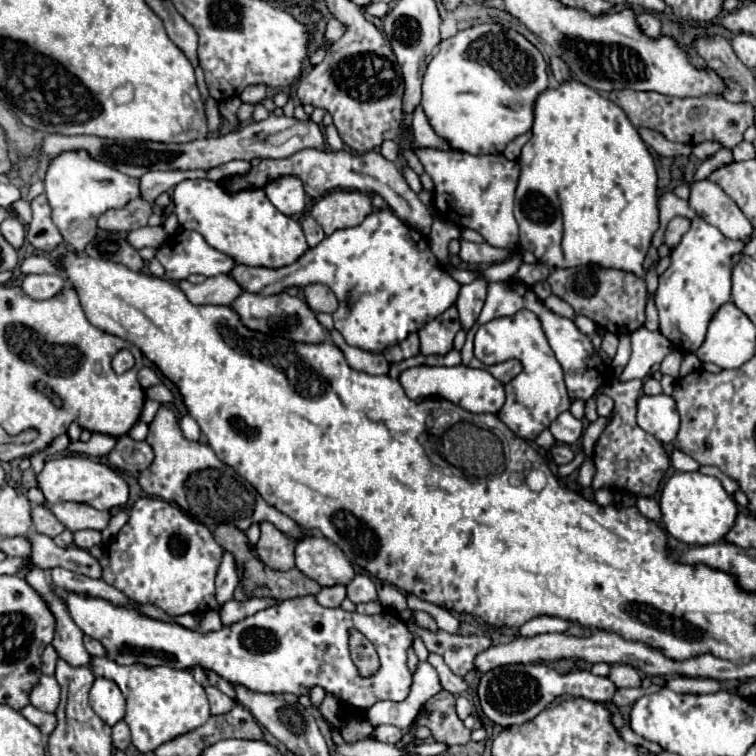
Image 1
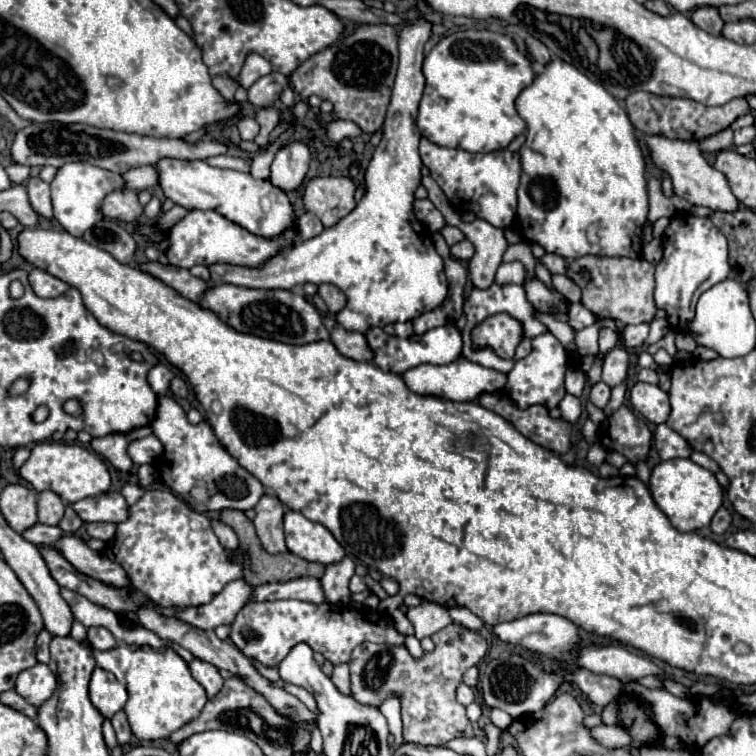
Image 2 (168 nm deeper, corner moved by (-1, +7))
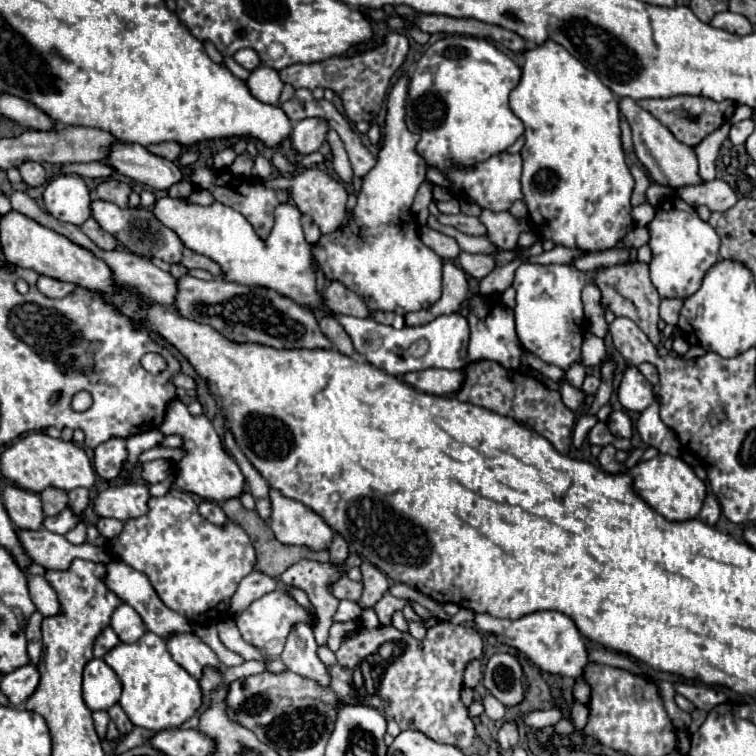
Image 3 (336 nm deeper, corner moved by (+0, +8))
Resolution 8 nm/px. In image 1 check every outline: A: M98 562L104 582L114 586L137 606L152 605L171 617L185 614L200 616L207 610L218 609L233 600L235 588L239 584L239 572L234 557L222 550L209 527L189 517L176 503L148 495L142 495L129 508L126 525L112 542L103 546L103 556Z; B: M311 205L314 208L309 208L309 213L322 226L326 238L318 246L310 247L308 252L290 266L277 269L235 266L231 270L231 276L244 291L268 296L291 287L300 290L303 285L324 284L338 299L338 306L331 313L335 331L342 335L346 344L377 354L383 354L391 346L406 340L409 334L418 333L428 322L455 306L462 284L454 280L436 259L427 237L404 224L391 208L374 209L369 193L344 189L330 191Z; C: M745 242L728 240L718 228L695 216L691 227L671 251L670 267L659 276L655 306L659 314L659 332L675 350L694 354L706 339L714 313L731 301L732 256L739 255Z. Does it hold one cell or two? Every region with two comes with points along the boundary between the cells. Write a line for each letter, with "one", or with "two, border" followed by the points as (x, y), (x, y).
A: two, border (225, 551), (214, 578), (215, 604), (218, 607)
B: two, border (375, 210), (356, 225), (338, 228), (327, 236)
C: one

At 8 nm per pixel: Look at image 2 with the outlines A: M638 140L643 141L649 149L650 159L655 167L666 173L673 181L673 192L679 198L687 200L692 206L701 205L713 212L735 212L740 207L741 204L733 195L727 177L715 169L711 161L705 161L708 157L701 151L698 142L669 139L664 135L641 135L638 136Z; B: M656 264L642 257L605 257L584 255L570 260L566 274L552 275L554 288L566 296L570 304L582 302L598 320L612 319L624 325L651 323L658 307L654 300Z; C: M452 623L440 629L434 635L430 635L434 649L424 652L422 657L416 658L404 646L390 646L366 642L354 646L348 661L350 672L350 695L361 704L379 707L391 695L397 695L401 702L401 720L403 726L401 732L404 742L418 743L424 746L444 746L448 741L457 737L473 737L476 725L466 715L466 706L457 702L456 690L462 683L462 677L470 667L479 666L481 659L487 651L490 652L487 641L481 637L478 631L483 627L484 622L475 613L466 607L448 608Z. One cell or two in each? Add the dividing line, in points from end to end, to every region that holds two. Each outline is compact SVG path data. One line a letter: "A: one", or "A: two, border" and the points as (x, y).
A: one
B: two, border (565, 274), (579, 288), (582, 301)
C: two, border (452, 622), (456, 621), (466, 628), (477, 632)

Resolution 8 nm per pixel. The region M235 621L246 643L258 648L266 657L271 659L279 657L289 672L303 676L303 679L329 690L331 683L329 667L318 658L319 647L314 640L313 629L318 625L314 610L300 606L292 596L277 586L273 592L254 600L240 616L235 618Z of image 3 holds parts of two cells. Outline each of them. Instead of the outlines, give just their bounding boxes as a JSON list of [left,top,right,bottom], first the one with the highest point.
[[235,586,318,659],[279,623,329,690]]

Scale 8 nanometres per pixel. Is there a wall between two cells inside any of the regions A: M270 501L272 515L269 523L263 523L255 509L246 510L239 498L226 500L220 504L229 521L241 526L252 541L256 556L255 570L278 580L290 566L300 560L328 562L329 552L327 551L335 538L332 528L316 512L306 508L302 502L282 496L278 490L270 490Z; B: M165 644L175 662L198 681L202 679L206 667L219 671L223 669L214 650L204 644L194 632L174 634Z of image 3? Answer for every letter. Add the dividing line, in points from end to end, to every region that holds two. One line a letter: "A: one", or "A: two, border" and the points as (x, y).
A: two, border (269, 523), (271, 534), (281, 543), (302, 545), (311, 550), (326, 551)
B: one

